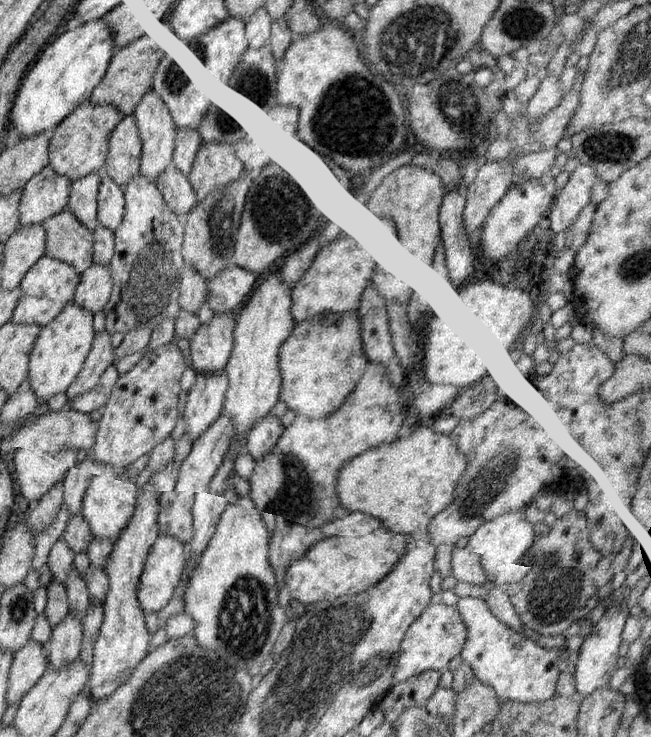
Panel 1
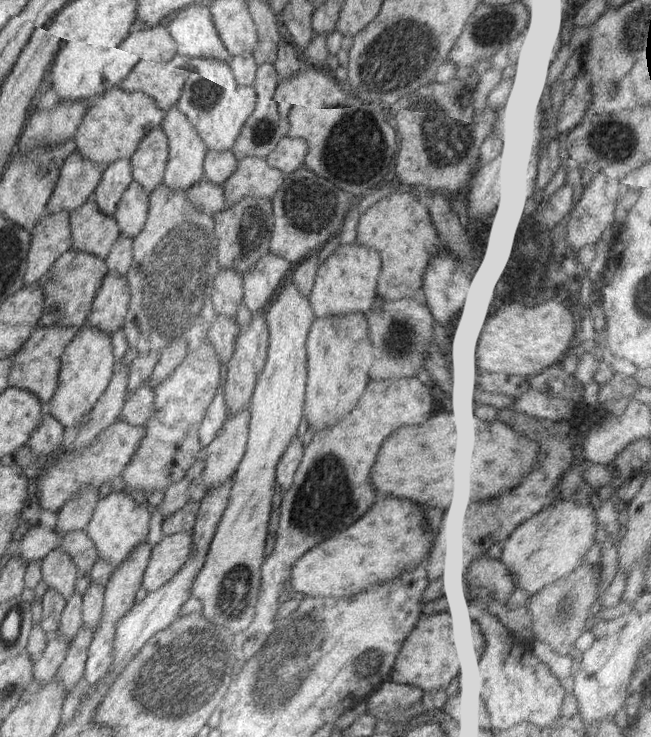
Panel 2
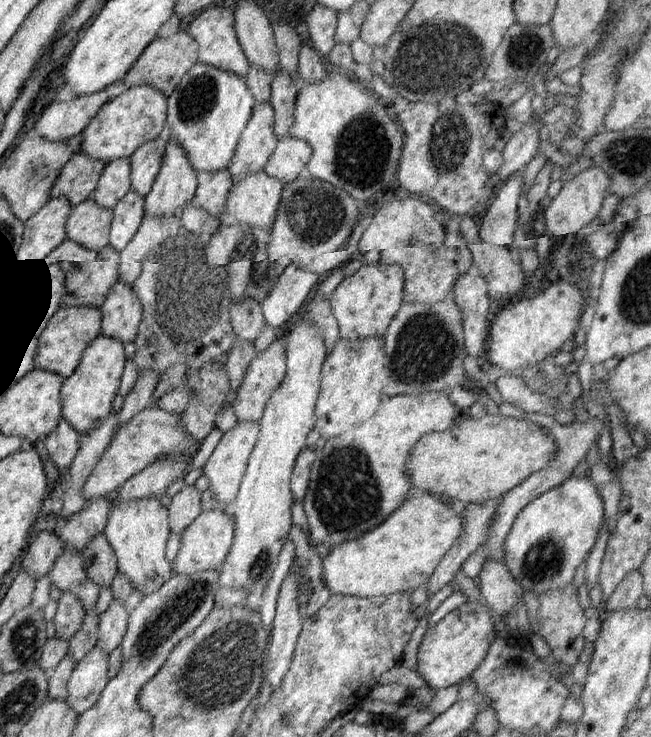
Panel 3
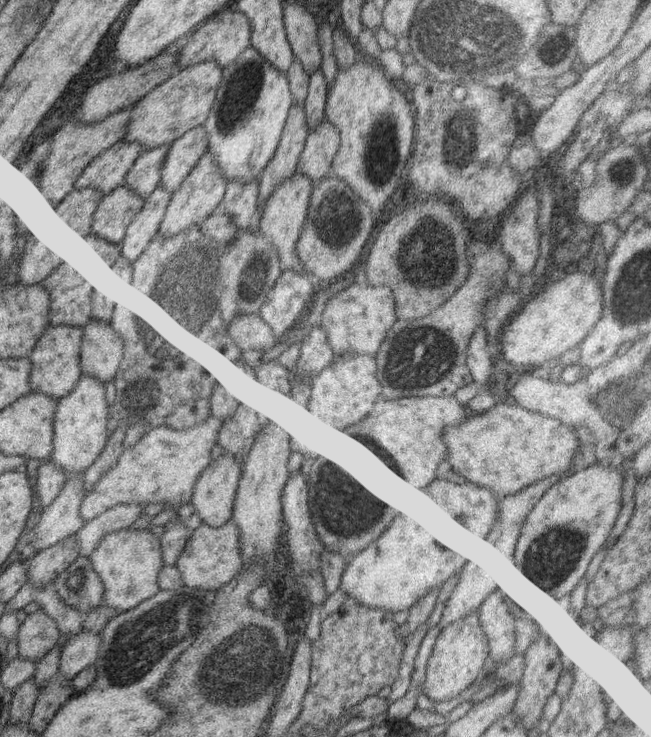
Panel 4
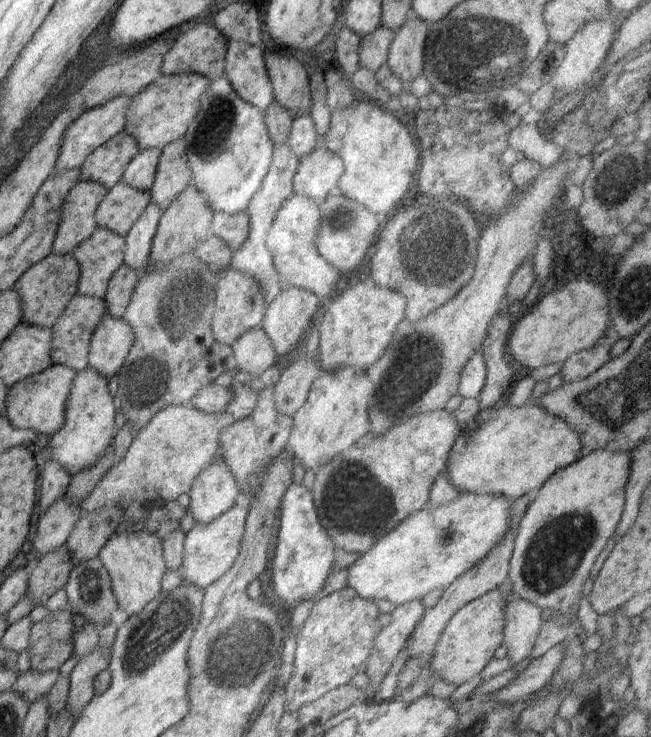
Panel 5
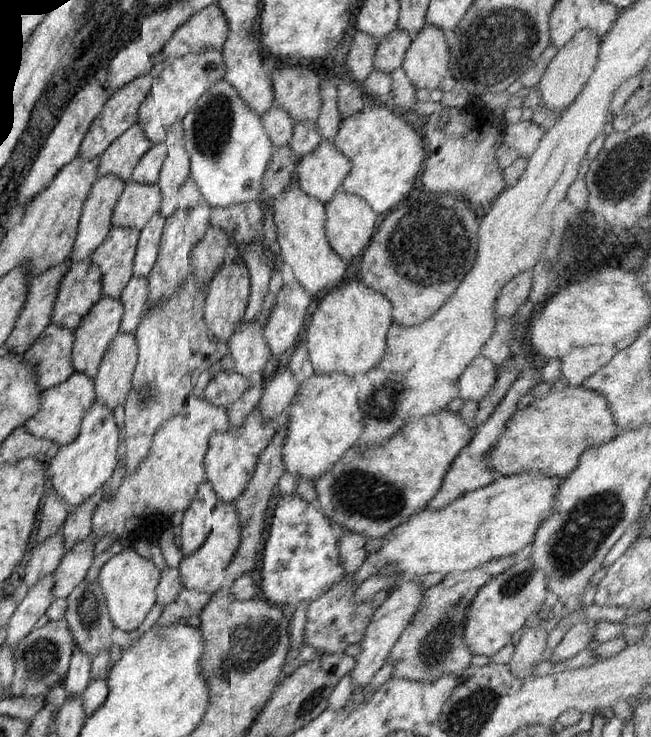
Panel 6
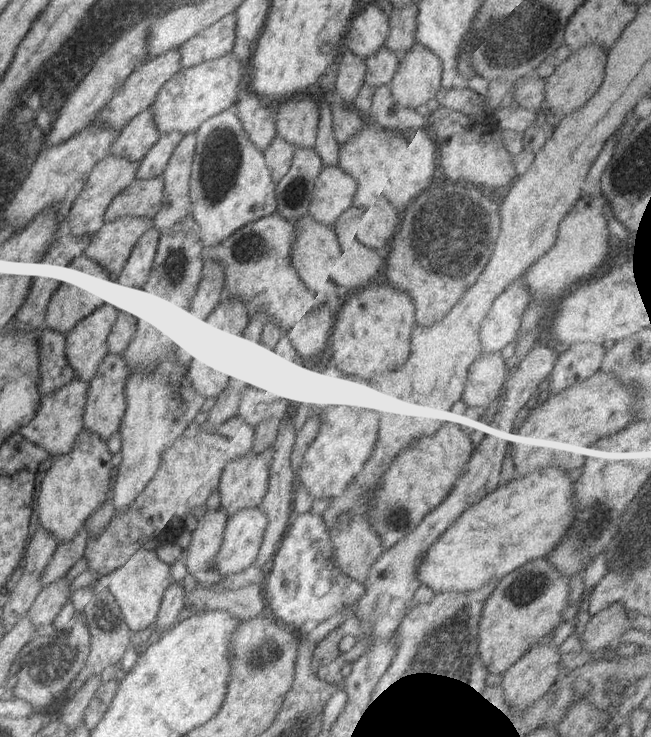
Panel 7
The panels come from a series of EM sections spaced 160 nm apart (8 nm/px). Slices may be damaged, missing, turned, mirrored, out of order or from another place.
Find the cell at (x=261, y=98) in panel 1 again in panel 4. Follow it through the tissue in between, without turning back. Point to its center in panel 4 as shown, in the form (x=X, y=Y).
(x=285, y=161)

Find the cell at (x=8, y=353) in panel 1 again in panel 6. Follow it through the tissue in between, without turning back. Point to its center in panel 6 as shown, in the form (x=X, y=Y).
(x=102, y=323)

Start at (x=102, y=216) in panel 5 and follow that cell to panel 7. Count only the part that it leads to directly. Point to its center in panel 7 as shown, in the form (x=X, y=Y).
(x=143, y=198)

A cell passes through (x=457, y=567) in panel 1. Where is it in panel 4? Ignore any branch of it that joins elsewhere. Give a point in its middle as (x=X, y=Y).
(x=499, y=626)

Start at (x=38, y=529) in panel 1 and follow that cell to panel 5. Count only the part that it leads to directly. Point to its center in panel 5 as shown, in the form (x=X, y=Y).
(x=13, y=590)

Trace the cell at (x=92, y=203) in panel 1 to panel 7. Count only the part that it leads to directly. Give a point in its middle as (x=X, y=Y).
(x=154, y=166)

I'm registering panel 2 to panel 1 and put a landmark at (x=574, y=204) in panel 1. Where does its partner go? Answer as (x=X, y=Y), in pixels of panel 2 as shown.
(x=593, y=217)

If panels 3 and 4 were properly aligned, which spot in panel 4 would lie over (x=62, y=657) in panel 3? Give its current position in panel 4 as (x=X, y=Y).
(x=30, y=661)

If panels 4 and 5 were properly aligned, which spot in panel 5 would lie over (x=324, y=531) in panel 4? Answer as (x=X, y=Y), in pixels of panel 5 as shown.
(x=316, y=526)

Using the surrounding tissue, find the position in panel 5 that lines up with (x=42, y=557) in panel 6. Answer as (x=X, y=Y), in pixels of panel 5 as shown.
(x=44, y=548)

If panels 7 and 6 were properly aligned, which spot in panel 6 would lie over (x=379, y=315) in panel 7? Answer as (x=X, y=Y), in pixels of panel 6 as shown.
(x=356, y=326)

